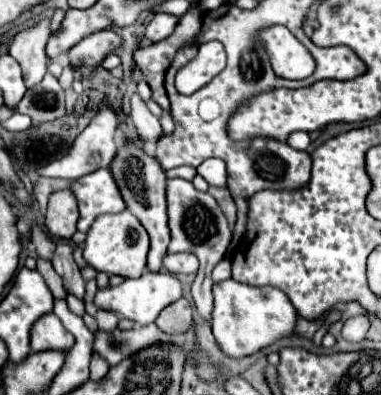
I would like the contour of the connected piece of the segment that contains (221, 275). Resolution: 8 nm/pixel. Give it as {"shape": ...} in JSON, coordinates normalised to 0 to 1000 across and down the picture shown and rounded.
{"shape":[[[588,651],[588,656],[562,676],[562,686],[556,686],[556,711],[562,711],[562,716],[577,716],[583,706],[598,706],[598,701],[604,701],[604,671],[609,671],[604,651]]]}

